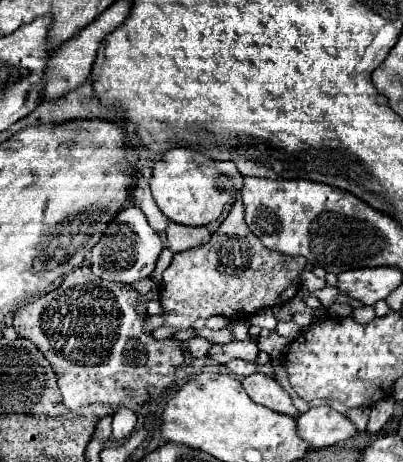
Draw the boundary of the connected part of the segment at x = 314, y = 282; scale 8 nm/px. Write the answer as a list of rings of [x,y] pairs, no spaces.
[[[304,270],[304,272],[302,272],[302,276],[300,276],[300,280],[302,280],[302,284],[304,284],[310,292],[316,292],[316,290],[320,290],[320,288],[324,288],[324,286],[326,286],[326,282],[324,282],[322,278],[314,276],[310,270]]]

